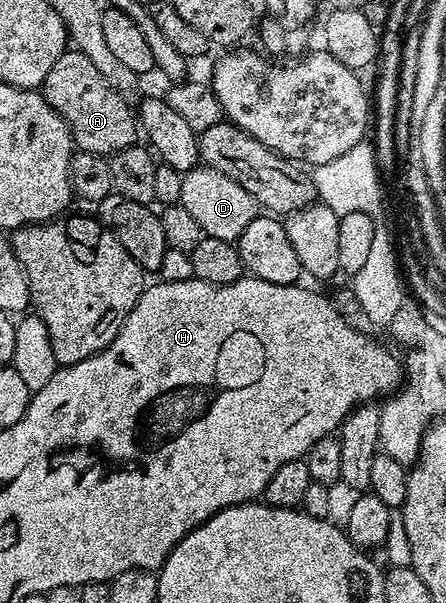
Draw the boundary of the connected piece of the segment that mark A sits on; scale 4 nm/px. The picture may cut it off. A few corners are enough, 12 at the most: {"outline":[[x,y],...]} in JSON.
{"outline":[[76,50],[39,91],[80,151],[138,143],[130,101]]}

